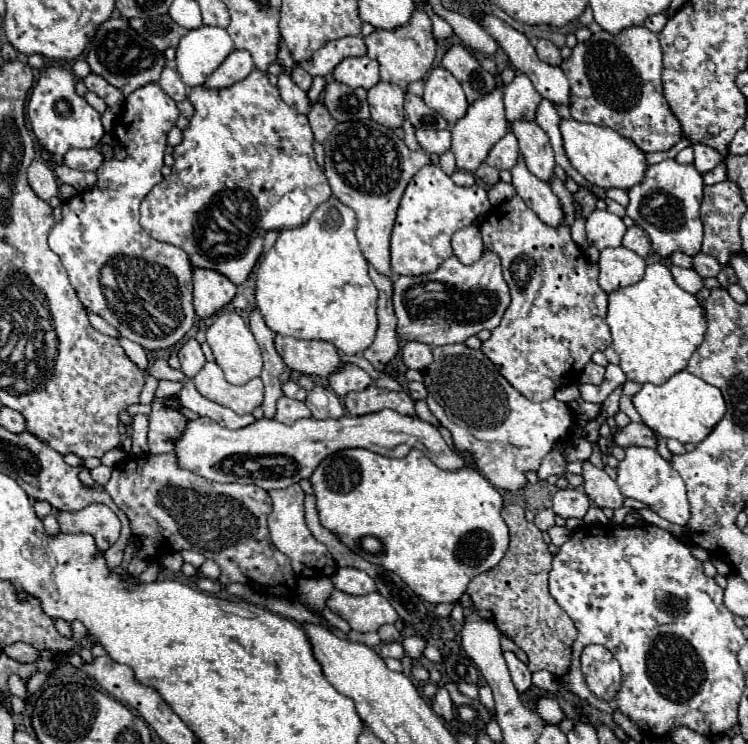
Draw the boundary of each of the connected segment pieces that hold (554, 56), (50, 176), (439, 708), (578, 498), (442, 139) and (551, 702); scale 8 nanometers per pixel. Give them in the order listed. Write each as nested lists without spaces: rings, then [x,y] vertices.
[[[538,40],[536,52],[538,52],[540,60],[544,60],[544,62],[548,62],[552,66],[560,66],[560,62],[562,62],[558,46],[554,46],[550,40]]]
[[[34,160],[28,168],[28,184],[32,186],[32,190],[44,200],[48,202],[50,198],[54,198],[58,194],[58,180],[54,170],[42,162],[42,160]]]
[[[442,686],[438,688],[438,692],[432,698],[432,708],[444,720],[452,720],[454,718],[454,704],[452,704],[450,694],[448,694],[446,688],[442,688]]]
[[[564,488],[564,490],[556,490],[554,494],[554,514],[562,516],[562,518],[584,518],[590,500],[588,496],[578,490],[578,488]]]
[[[416,130],[416,140],[418,144],[428,152],[428,154],[444,154],[450,150],[450,130]]]
[[[540,696],[534,702],[534,710],[542,716],[546,724],[560,724],[564,720],[564,712],[554,696]]]

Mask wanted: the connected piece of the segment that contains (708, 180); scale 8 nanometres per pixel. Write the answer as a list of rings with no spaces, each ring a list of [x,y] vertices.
[[[720,162],[720,166],[716,166],[714,170],[704,174],[704,184],[718,184],[722,180],[726,180],[726,166],[724,166],[724,162]]]

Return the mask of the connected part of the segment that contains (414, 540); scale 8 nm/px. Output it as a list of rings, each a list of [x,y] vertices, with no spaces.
[[[350,448],[350,450],[340,450],[336,454],[332,454],[332,456],[326,456],[320,462],[320,466],[314,470],[314,474],[310,476],[310,484],[312,484],[314,496],[316,496],[316,508],[318,508],[320,524],[326,530],[330,530],[332,534],[336,534],[338,540],[344,546],[348,546],[354,554],[358,554],[360,558],[364,558],[364,560],[368,560],[372,564],[378,564],[378,566],[382,566],[382,568],[398,574],[426,602],[442,604],[442,602],[454,602],[454,600],[458,600],[466,592],[468,582],[476,574],[482,574],[482,572],[494,568],[502,560],[502,556],[506,554],[506,550],[508,550],[508,526],[506,526],[506,522],[502,520],[502,514],[500,514],[502,512],[502,496],[474,468],[464,468],[464,470],[458,470],[458,472],[446,472],[446,470],[440,470],[420,450],[410,450],[408,456],[404,456],[404,458],[386,458],[386,456],[374,454],[370,450],[364,450],[364,448]]]

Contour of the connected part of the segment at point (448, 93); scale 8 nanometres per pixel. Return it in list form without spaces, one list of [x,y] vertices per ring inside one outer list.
[[[434,68],[424,82],[424,102],[448,120],[448,124],[458,122],[466,110],[468,102],[460,82],[446,70]]]

